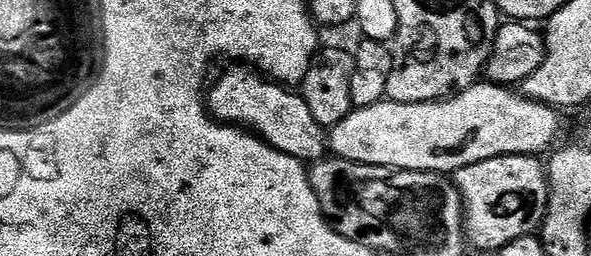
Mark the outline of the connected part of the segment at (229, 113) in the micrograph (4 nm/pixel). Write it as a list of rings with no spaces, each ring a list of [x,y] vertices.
[[[239,62],[232,63],[230,67],[205,92],[207,111],[218,123],[242,126],[246,131],[258,134],[269,146],[304,162],[321,160],[328,155],[328,133],[319,125],[317,118],[313,118],[298,91],[287,86],[271,86],[263,96],[264,77],[258,71]]]

